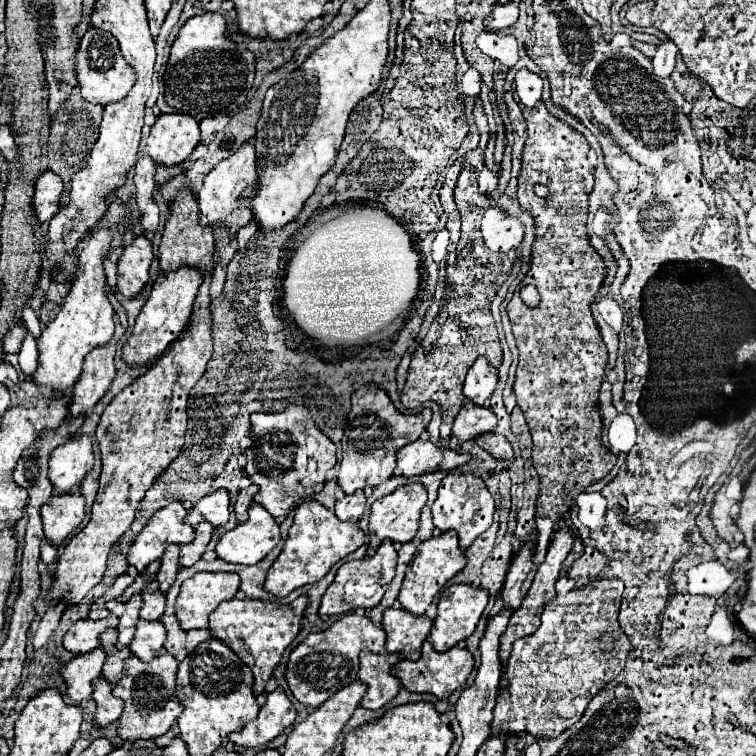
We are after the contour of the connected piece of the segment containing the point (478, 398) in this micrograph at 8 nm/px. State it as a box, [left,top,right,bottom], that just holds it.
[463,358,497,406]

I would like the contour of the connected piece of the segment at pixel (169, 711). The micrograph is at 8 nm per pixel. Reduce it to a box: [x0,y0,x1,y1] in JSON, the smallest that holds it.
[113,652,181,742]

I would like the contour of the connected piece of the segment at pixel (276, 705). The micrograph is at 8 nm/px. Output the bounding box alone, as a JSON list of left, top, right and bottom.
[229,688,295,748]

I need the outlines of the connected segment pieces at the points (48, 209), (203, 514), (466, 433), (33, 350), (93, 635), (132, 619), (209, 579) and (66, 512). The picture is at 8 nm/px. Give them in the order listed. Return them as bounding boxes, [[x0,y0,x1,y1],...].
[[33,172,63,222],[185,488,229,526],[453,402,497,442],[19,332,37,380],[63,620,109,654],[117,594,143,648],[175,572,239,630],[41,494,83,546]]

